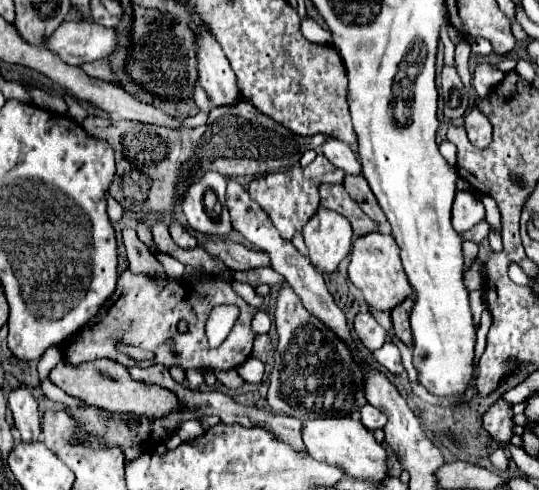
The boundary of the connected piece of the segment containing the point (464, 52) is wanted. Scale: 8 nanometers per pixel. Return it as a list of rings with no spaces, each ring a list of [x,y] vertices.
[[[461,40],[455,47],[455,68],[461,77],[464,87],[471,86],[472,76],[468,65],[470,53],[471,47],[464,40]]]

